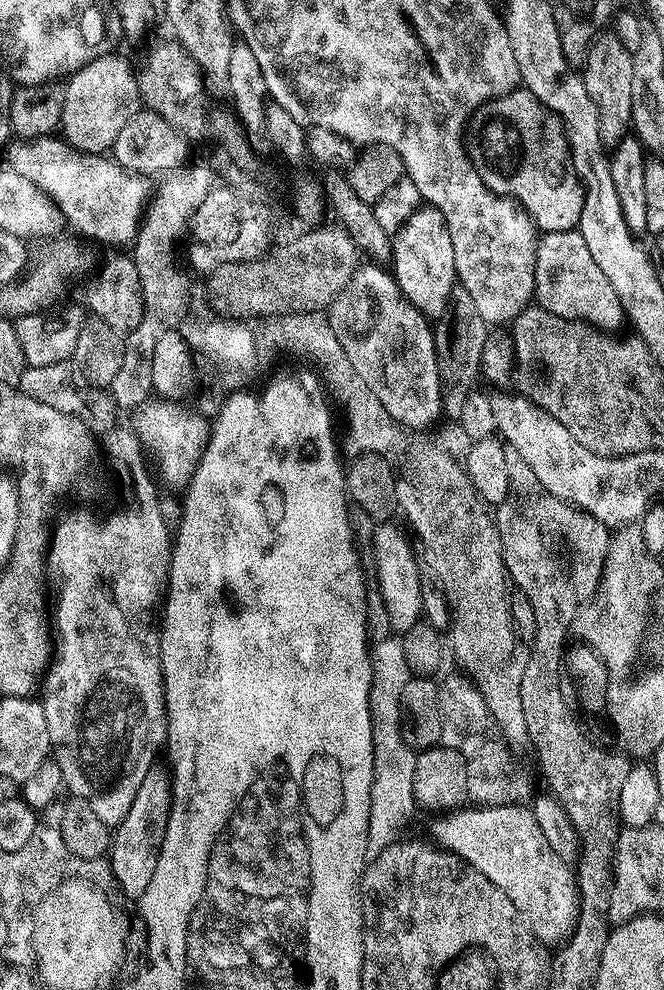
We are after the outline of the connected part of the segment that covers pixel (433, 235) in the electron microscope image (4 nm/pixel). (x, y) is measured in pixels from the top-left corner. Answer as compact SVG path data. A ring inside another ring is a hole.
M424 206L409 211L408 219L395 232L392 242L391 271L399 293L427 318L449 309L452 288L458 283L454 266L454 246L450 243L450 230L437 208Z

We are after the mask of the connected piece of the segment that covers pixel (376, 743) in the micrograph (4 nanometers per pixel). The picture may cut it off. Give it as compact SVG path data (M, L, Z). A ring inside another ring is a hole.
M392 639L396 640L380 640L377 644L373 643L370 648L371 680L368 690L368 709L372 715L372 793L368 819L368 846L372 850L382 849L393 843L403 833L400 831L411 822L412 814L416 814L418 810L412 794L417 753L402 738L400 729L400 695L404 688L409 687L410 673L404 657L403 639Z

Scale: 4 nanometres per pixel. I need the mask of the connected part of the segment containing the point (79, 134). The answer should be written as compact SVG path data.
M97 55L72 73L64 89L63 139L73 149L93 154L104 154L111 149L122 126L126 126L142 100L137 73L132 73L122 57L104 55Z

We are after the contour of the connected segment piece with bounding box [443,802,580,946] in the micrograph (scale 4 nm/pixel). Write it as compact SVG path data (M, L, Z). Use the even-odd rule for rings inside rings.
M509 802L500 808L472 806L467 810L453 811L445 819L449 820L444 824L443 843L460 853L472 867L486 874L486 878L490 878L490 882L494 882L494 886L498 886L498 890L502 890L506 898L510 898L510 902L518 906L524 921L542 943L556 946L567 941L572 935L576 926L576 916L580 913L580 893L576 884L576 873L570 867L569 861L558 858L558 854L550 850L550 842L546 842L546 837L542 835L542 829L538 826L531 807L515 808L514 805L515 803Z

